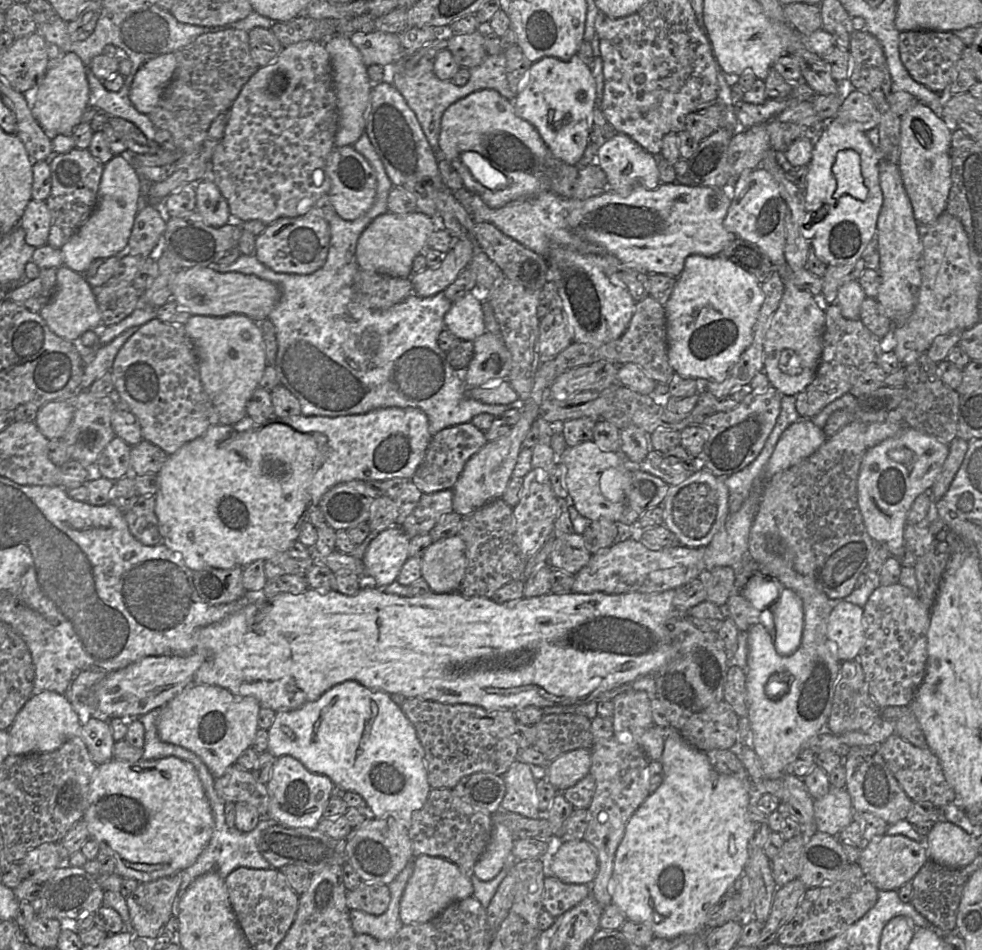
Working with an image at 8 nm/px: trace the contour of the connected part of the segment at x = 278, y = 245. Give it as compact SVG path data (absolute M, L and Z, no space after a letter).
M314 205L302 215L296 217L281 217L267 225L265 230L256 236L256 258L265 266L277 273L309 275L320 269L327 259L330 245L330 224L321 215L320 209Z

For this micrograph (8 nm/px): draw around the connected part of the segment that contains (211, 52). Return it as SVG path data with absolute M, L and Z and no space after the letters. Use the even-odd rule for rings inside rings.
M237 28L201 34L176 52L177 67L156 107L147 116L158 129L169 131L180 152L200 147L214 119L228 111L242 87L258 70L251 56L249 35Z

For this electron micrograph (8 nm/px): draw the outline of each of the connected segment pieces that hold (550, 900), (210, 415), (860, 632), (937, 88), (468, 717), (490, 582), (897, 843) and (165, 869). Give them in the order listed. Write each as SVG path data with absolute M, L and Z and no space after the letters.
M553 875L546 876L542 895L543 908L557 918L578 905L590 893L589 885L564 883Z
M155 318L139 327L118 352L111 374L115 397L123 401L136 417L142 438L168 455L202 436L209 427L220 424L218 414L203 390L195 347L184 325L167 324Z
M846 600L837 602L828 618L827 637L841 663L857 659L865 643L864 609Z
M906 31L900 32L899 35L900 59L910 76L916 82L940 94L958 76L957 64L966 47L952 32Z
M406 698L400 708L413 724L425 751L424 761L431 788L453 789L461 778L475 772L502 776L517 759L519 745L514 711L418 698Z
M502 498L491 500L462 518L457 535L465 543L466 569L459 594L464 597L491 598L503 585L522 580L526 560L514 541L515 530L513 507Z
M888 835L874 838L862 848L858 860L866 878L879 890L898 890L911 881L921 867L930 860L924 843L904 835Z
M168 756L156 760L140 759L135 762L110 759L105 763L97 765L94 776L89 784L86 795L86 807L82 819L86 822L89 837L99 844L99 850L114 856L116 860L115 873L123 879L132 878L139 883L151 882L162 877L170 876L177 871L183 871L192 866L207 846L214 829L212 809L195 767L192 763L175 756Z

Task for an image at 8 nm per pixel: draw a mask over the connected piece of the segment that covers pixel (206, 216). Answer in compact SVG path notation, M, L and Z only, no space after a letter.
M211 178L198 181L195 192L195 211L207 225L219 228L230 223L228 203Z

